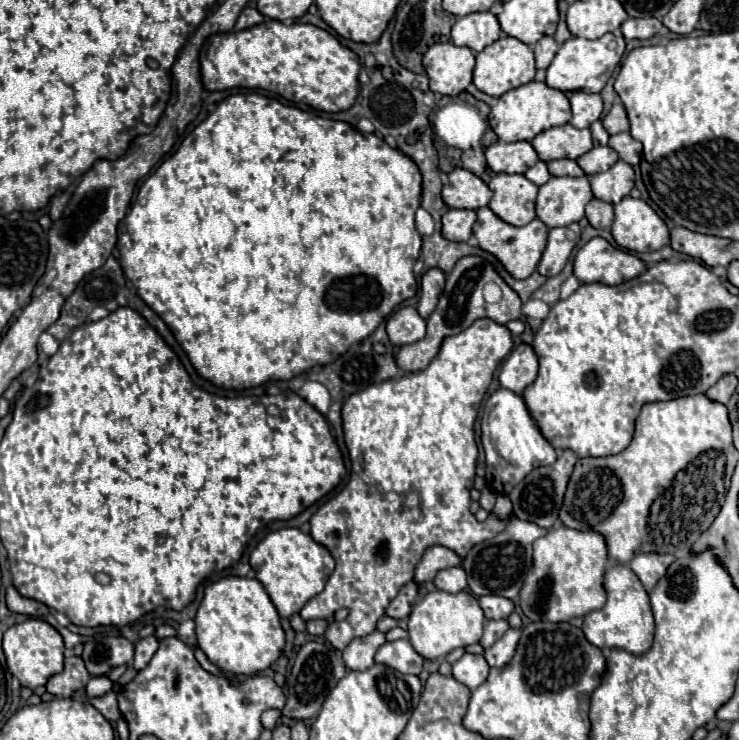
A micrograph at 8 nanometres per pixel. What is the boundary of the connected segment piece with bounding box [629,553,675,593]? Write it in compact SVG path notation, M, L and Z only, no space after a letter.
M651 553L651 555L637 555L631 561L631 569L635 571L635 575L641 579L641 583L645 585L645 591L651 593L655 583L665 575L667 567L675 561L673 555L659 555L659 553Z

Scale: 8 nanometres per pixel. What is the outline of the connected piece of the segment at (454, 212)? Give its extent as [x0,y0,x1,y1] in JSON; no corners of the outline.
[441,209,477,241]

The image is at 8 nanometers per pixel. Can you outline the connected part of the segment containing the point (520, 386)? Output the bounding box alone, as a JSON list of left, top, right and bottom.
[499,345,537,395]

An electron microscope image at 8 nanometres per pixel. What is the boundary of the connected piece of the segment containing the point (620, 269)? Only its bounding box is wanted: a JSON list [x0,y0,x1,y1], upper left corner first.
[573,237,645,285]

